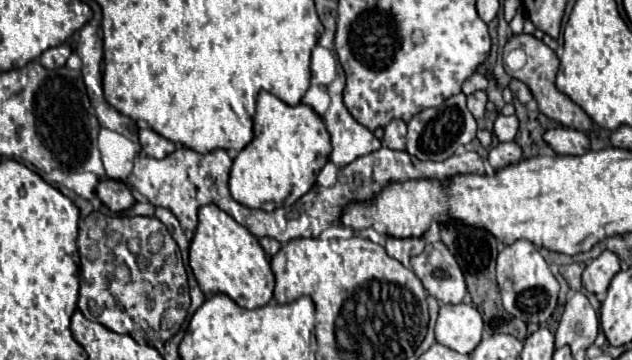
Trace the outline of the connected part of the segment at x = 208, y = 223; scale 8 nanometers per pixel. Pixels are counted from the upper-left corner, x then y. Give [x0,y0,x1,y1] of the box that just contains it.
[189,205,275,309]

